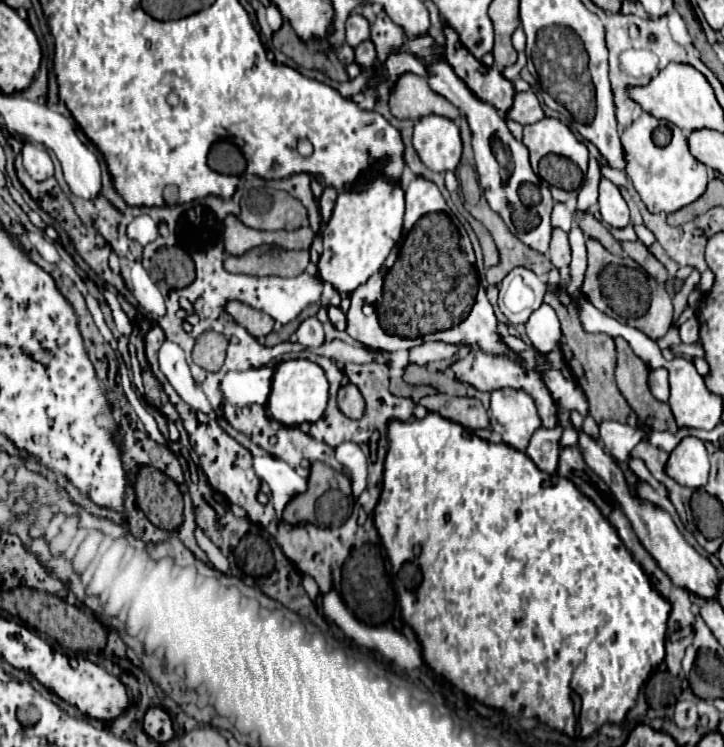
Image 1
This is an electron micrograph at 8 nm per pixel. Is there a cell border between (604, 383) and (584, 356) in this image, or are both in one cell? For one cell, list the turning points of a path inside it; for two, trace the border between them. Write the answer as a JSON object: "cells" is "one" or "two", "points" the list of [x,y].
{"cells":"one","points":[[595,367]]}

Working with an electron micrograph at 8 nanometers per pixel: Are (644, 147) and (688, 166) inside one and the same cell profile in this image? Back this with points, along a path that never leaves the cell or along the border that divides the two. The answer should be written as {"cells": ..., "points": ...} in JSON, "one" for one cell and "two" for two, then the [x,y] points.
{"cells":"one","points":[[665,162]]}

